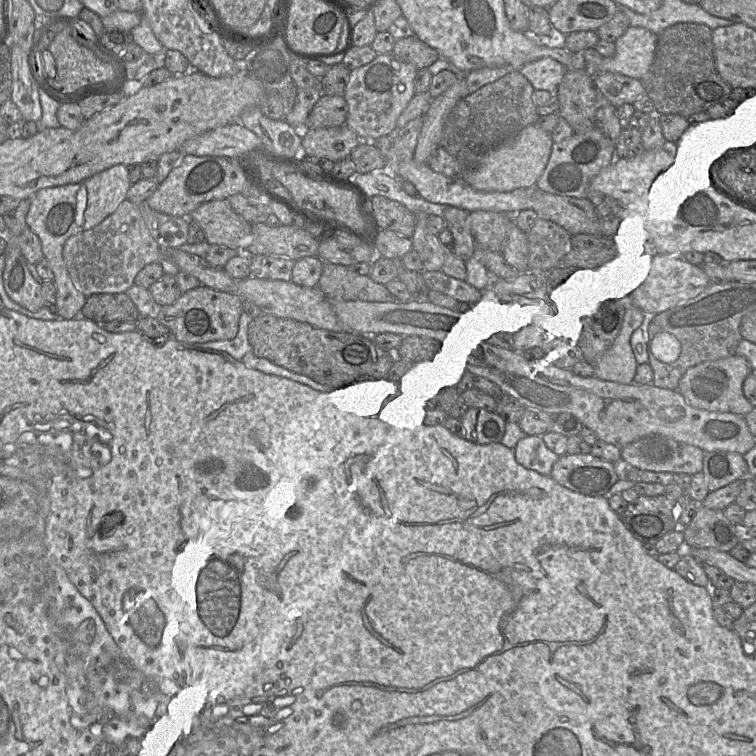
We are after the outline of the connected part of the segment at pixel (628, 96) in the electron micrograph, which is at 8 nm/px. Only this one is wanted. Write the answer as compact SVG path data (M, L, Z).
M603 72L595 75L594 81L607 100L616 108L625 104L634 105L637 100L645 96L649 98L642 81L632 77Z

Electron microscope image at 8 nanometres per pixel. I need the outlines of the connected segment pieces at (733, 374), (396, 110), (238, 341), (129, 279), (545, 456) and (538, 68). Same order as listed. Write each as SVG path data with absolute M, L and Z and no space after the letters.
M738 354L718 360L705 361L689 368L681 377L676 390L694 408L745 416L754 407L754 404L743 393L744 380L751 374L751 371L747 359Z
M393 54L377 55L373 61L350 71L344 98L348 105L346 126L362 141L376 141L396 128L396 122L415 95L417 69Z
M243 313L239 320L239 330L236 337L232 340L214 341L201 344L190 344L197 350L211 349L217 352L224 352L237 361L241 361L247 353L253 353L248 339L248 327L254 318Z
M126 199L116 211L92 229L69 237L63 246L63 259L75 287L86 297L99 293L126 293L137 274L148 264L159 262L162 249L151 236L137 204Z
M527 435L514 448L516 461L527 469L550 476L559 456L551 451L540 435Z
M541 58L526 64L520 69L535 90L557 94L558 87L567 72L567 68L552 58Z

